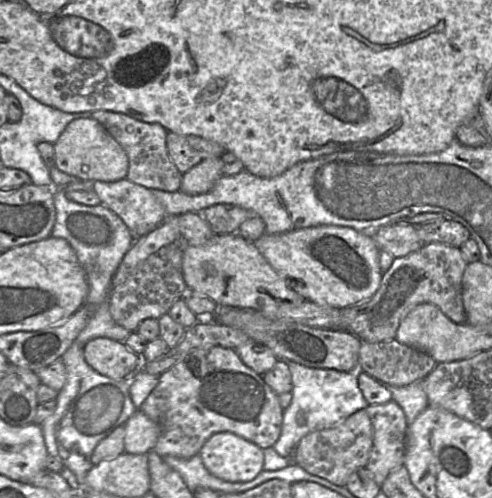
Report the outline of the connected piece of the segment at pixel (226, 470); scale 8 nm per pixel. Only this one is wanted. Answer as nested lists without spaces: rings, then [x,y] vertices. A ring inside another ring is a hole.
[[[231,432],[211,435],[198,456],[209,473],[227,482],[248,482],[263,470],[263,450]]]

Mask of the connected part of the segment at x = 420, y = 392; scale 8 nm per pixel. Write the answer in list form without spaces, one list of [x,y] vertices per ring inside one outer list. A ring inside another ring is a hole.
[[[422,380],[402,387],[385,386],[391,392],[392,400],[403,409],[408,425],[412,424],[418,415],[429,406]]]

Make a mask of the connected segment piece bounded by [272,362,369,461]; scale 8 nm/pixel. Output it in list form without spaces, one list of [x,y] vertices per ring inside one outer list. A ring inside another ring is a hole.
[[[288,362],[288,367],[292,377],[292,399],[289,406],[283,410],[281,431],[272,448],[278,455],[288,458],[291,461],[291,456],[295,450],[295,447],[303,436],[314,431],[333,427],[358,410],[366,409],[369,403],[366,401],[361,389],[359,388],[357,371],[343,372],[334,369],[310,368],[295,362]],[[299,412],[301,412],[305,417],[305,425],[300,426],[296,422],[296,417]]]

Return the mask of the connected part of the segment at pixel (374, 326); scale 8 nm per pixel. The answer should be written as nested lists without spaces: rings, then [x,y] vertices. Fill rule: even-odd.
[[[442,243],[424,244],[413,253],[394,258],[391,267],[383,273],[379,289],[370,299],[341,310],[341,329],[354,334],[362,342],[390,341],[396,339],[405,317],[423,303],[436,305],[457,324],[466,324],[462,288],[466,266],[459,248]]]

